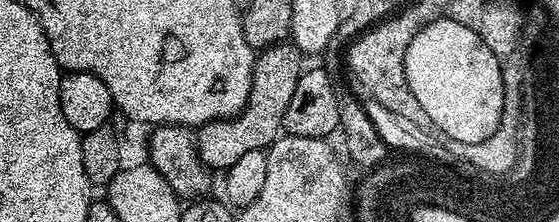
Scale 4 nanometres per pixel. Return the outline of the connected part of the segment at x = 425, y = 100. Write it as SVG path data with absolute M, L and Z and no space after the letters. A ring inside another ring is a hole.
M433 19L417 32L416 36L409 42L408 51L404 55L404 73L409 81L409 89L413 89L413 97L417 97L421 109L425 109L425 113L429 113L429 118L434 125L444 130L454 140L483 139L483 135L487 135L487 131L491 131L491 127L495 127L495 119L499 119L499 67L495 67L494 53L489 49L489 45L485 45L483 37L473 33L473 29L461 25L458 20Z

